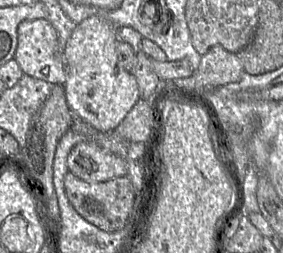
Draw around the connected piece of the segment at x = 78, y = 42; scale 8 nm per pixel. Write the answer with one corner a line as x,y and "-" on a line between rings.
90,16
76,24
64,48
67,78
63,84
72,112
100,132
112,132
140,100
137,81
118,62
117,29
108,21

